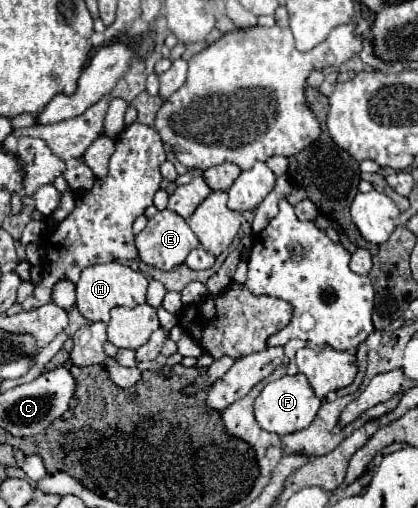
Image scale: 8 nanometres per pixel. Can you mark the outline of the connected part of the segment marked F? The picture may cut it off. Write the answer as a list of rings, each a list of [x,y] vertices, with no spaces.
[[[298,373],[294,377],[286,375],[282,379],[270,381],[262,389],[262,393],[256,397],[256,403],[254,403],[254,415],[256,415],[258,425],[264,431],[270,431],[270,433],[276,433],[282,437],[282,435],[288,435],[288,433],[294,433],[294,431],[308,427],[318,413],[320,403],[322,401],[314,395],[314,389],[310,387],[308,379],[302,373]]]

